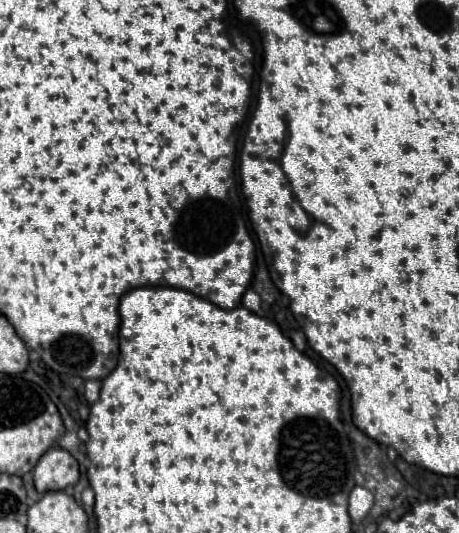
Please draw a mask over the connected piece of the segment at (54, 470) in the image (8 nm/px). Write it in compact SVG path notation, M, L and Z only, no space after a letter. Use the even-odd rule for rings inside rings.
M61 447L49 449L35 465L33 481L39 493L65 489L79 481L79 463L69 451Z

